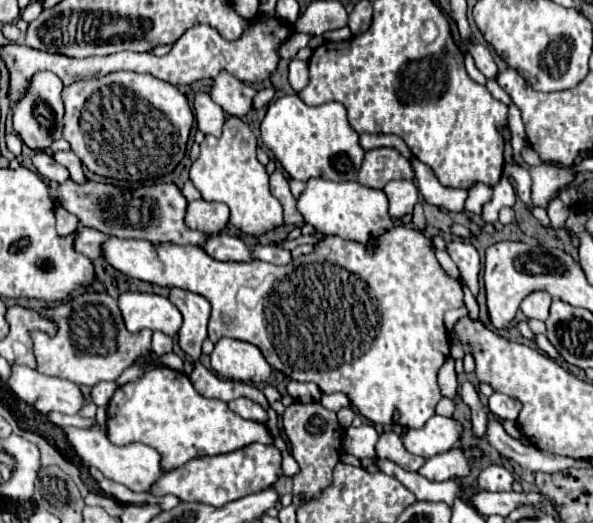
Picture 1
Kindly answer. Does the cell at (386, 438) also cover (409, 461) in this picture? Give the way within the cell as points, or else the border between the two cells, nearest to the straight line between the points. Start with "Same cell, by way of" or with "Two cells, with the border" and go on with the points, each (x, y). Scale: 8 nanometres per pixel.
Same cell, by way of (393, 451)

